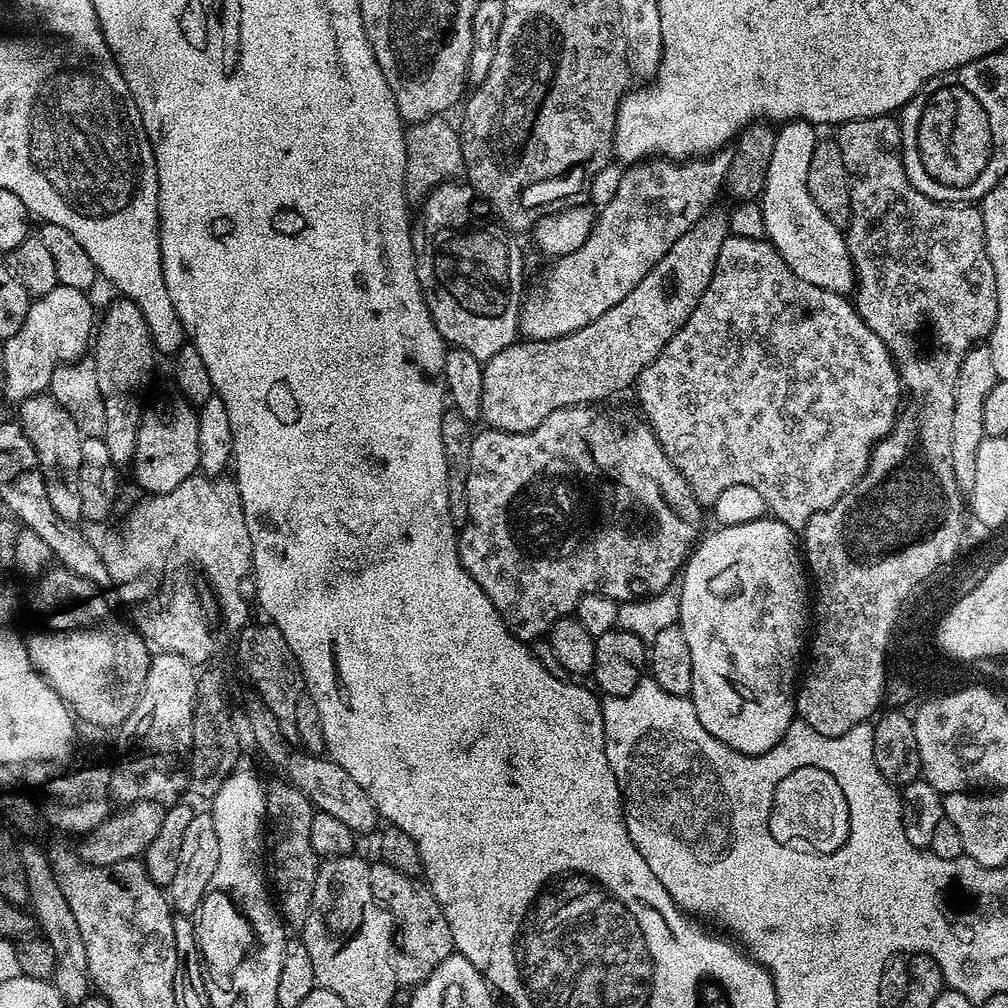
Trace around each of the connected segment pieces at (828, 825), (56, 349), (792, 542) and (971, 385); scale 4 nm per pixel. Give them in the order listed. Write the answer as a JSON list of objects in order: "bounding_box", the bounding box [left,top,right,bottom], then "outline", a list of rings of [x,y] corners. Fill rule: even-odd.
[{"bounding_box":[770,771,848,854],"outline":[[[803,771],[789,774],[774,790],[774,802],[770,814],[770,834],[792,846],[805,836],[812,840],[806,844],[807,851],[830,854],[844,846],[848,837],[848,807],[846,797],[833,780],[821,779],[820,789],[812,780],[804,781]]]},{"bounding_box":[3,284,96,402],"outline":[[[57,284],[54,290],[50,290],[44,296],[37,296],[28,305],[26,322],[22,322],[22,330],[14,334],[14,338],[3,341],[4,348],[4,396],[13,402],[19,402],[47,393],[48,383],[54,374],[64,364],[75,364],[87,352],[87,346],[92,342],[96,313],[88,300],[89,295],[80,290],[74,290],[70,286]]]},{"bounding_box":[678,518,810,756],"outline":[[[765,518],[754,522],[742,522],[742,526],[717,527],[715,531],[705,540],[703,537],[693,547],[688,559],[684,562],[682,575],[678,580],[678,588],[680,584],[678,623],[682,634],[686,634],[687,644],[690,645],[690,662],[694,670],[690,698],[694,702],[694,710],[698,710],[698,722],[706,726],[711,736],[718,738],[736,752],[747,756],[757,756],[775,746],[786,734],[786,730],[792,725],[794,719],[794,689],[798,684],[798,669],[801,667],[802,657],[806,652],[806,637],[810,632],[810,580],[806,575],[806,564],[802,559],[801,549],[798,547],[797,533],[781,520]]]},{"bounding_box":[950,346,996,490],"outline":[[[973,346],[962,358],[958,378],[954,386],[954,419],[950,430],[950,462],[954,462],[954,478],[961,489],[971,490],[976,484],[978,467],[978,446],[984,441],[984,420],[986,398],[996,385],[994,358],[986,346]]]}]

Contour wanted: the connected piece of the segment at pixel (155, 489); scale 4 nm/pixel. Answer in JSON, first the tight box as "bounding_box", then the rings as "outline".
{"bounding_box":[130,396,200,496],"outline":[[[160,396],[145,407],[138,426],[138,442],[134,446],[134,458],[130,471],[145,489],[145,493],[157,496],[182,486],[186,478],[197,475],[200,466],[198,450],[198,412],[183,396]]]}

